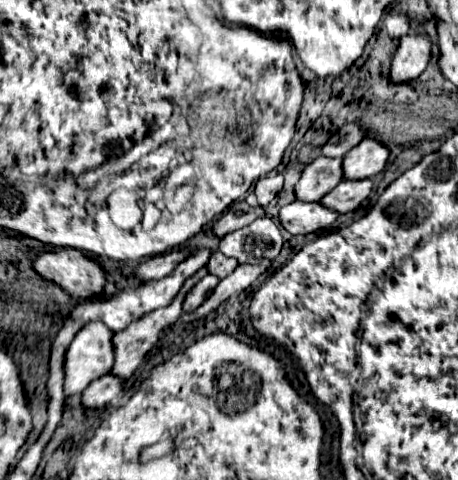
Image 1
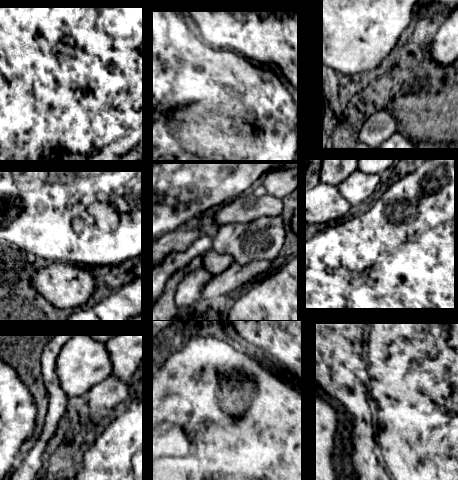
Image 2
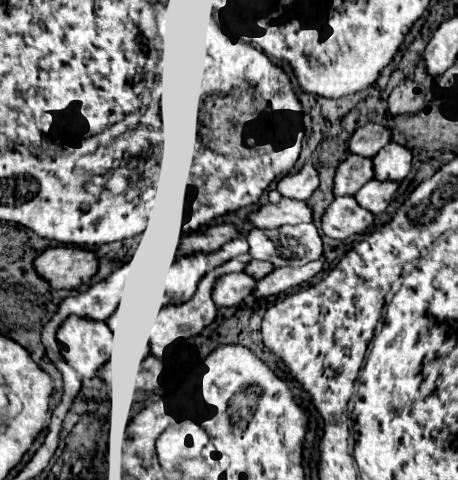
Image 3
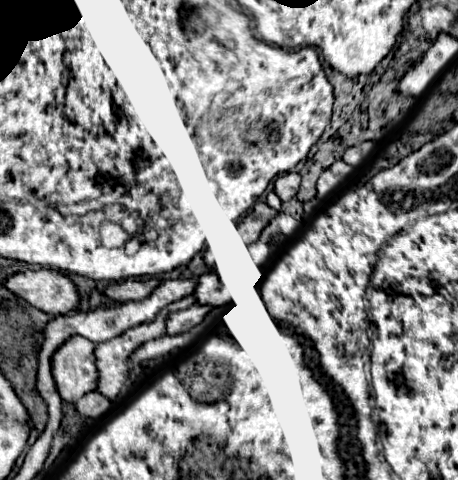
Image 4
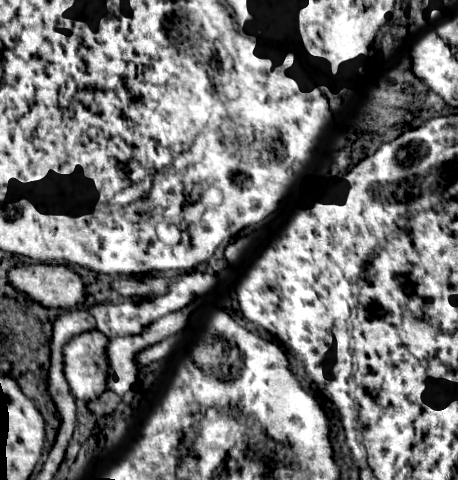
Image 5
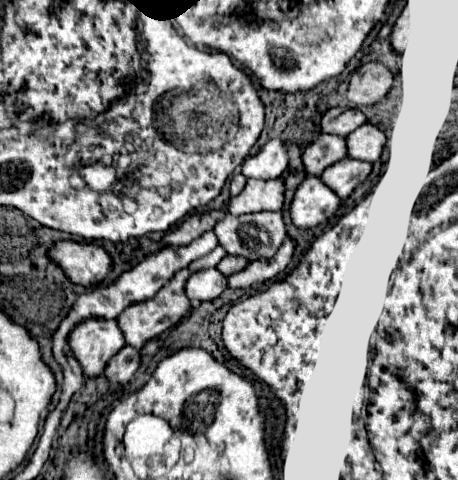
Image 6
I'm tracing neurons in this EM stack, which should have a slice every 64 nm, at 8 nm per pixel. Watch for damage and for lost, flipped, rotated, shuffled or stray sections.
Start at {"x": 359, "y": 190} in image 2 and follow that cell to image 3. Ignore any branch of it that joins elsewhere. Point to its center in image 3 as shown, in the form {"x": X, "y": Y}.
{"x": 375, "y": 196}

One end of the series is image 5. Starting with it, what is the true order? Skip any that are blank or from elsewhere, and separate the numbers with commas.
5, 4, 1, 2, 3, 6

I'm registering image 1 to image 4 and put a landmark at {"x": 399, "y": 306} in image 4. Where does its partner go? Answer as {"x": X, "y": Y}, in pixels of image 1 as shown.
{"x": 398, "y": 336}

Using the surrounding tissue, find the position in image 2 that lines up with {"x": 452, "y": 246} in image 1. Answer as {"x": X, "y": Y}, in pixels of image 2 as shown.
{"x": 442, "y": 242}

